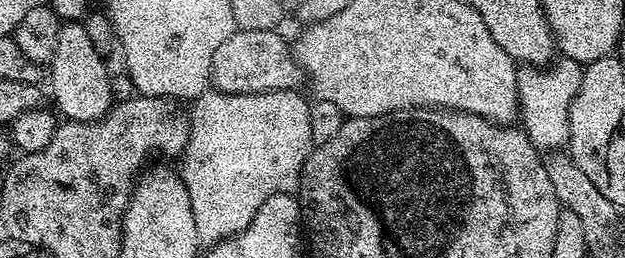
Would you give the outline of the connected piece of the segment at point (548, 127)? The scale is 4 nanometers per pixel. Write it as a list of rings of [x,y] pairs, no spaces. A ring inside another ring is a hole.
[[[560,57],[545,69],[524,67],[517,75],[519,120],[529,140],[541,150],[555,150],[568,143],[569,110],[582,84],[583,66],[577,60]]]

